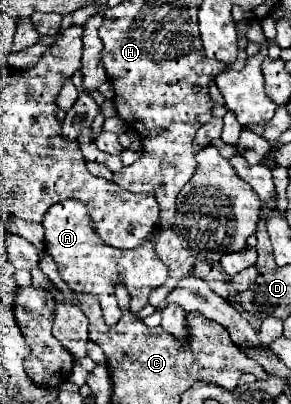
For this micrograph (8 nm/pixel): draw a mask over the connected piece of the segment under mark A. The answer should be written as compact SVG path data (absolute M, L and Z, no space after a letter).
M64 200L50 206L42 220L42 226L46 230L46 252L54 258L62 280L74 292L94 294L100 300L100 306L104 310L104 322L108 326L114 326L122 316L122 308L118 306L114 296L116 284L126 286L130 294L130 312L138 314L146 306L148 294L166 282L166 266L154 256L152 244L140 244L134 250L118 250L102 244L94 228L90 228L90 216L86 216L86 208L82 208L78 200Z

